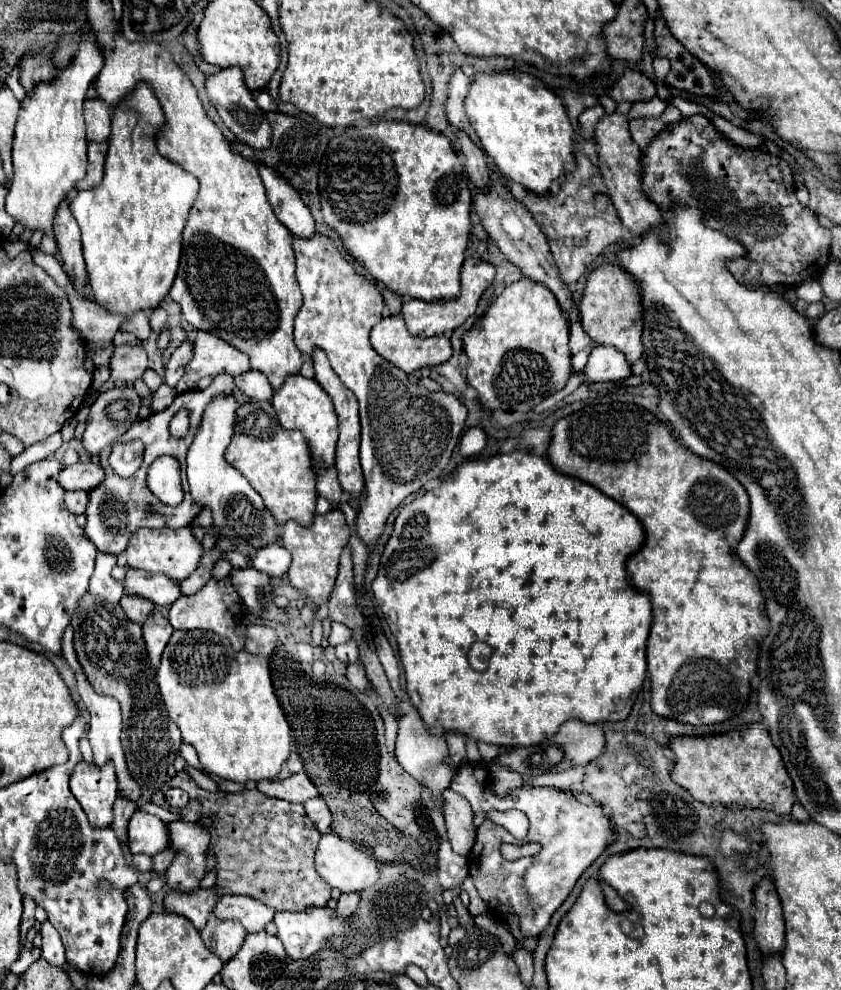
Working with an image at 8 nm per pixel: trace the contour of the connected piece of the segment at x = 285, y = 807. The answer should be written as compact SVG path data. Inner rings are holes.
M178 773L154 795L154 803L164 807L164 789L188 789L188 805L180 809L182 821L202 823L210 829L212 843L208 851L216 855L216 889L220 895L252 895L276 911L304 911L306 907L324 907L332 887L320 879L314 869L314 853L320 833L304 815L304 807L266 797L258 789L242 793L210 793L196 785L186 773Z

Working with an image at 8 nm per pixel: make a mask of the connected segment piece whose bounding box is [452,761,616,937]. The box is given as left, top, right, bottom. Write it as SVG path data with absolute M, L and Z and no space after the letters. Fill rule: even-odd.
M482 761L462 763L452 779L452 789L464 795L474 811L520 809L530 819L530 831L522 841L514 839L504 827L492 821L482 823L476 831L476 853L472 855L470 871L478 895L488 903L492 915L504 919L504 915L514 911L520 917L524 937L540 935L548 927L552 913L566 901L580 875L616 839L612 821L598 803L582 803L576 795L558 787L522 785L504 797L496 795L490 771ZM502 843L540 843L542 849L534 857L506 861L500 855Z

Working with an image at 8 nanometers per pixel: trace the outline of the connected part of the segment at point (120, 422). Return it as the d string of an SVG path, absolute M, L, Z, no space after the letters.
M132 385L112 387L98 395L90 407L86 431L82 443L88 455L100 453L106 445L112 445L128 431L138 415L138 393Z

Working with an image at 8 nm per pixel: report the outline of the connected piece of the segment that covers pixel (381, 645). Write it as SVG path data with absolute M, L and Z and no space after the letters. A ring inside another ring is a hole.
M374 635L374 647L376 647L376 651L378 651L378 657L380 657L384 669L386 669L386 675L388 675L388 679L390 679L390 683L392 683L394 693L402 691L400 681L398 681L398 677L400 677L400 667L398 667L398 661L396 661L396 657L394 657L394 653L392 653L392 647L390 647L388 639L386 639L384 635Z

